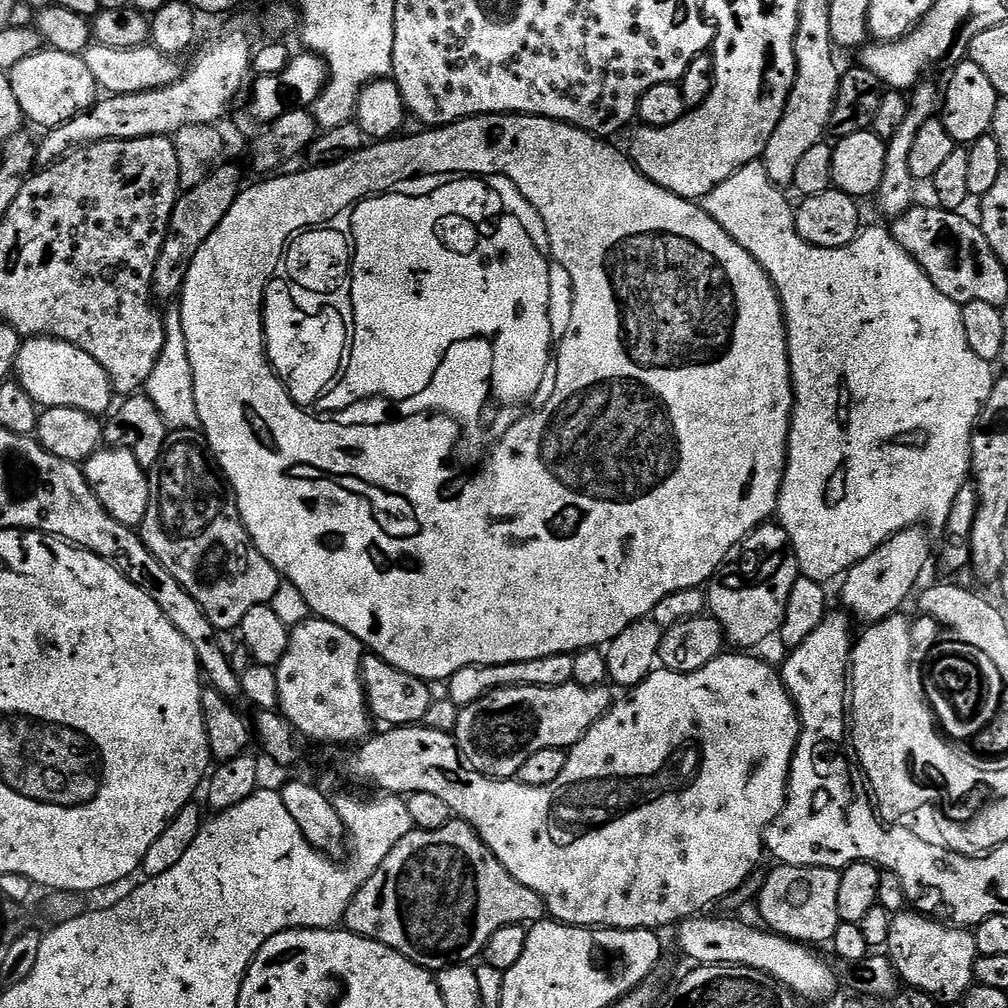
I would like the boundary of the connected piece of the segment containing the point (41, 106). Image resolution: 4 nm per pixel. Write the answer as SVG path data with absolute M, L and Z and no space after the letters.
M41 50L38 54L30 54L30 58L11 68L10 79L23 119L41 124L41 129L44 130L70 122L70 118L91 108L98 99L97 82L83 55Z

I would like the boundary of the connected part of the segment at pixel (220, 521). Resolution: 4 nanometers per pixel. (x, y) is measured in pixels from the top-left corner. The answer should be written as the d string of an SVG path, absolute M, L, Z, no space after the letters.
M169 431L171 446L150 470L150 506L138 531L150 554L174 574L213 626L236 630L254 606L272 603L282 577L257 550L215 456L207 447L199 448L192 436Z

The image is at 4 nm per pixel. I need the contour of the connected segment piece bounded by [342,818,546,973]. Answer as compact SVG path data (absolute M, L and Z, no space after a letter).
M453 818L438 830L413 830L406 834L406 838L386 854L376 873L354 894L342 924L356 936L390 946L418 966L437 973L456 964L468 964L475 956L477 959L486 942L490 942L502 926L528 926L545 919L545 916L546 909L540 896L508 873L506 866L498 862L471 826Z

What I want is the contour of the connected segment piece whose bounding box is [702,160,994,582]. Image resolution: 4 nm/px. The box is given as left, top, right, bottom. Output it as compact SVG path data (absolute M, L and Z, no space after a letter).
M760 160L750 162L746 166L742 166L736 171L733 176L726 178L726 182L719 184L714 190L710 190L710 194L702 197L702 207L705 212L710 214L710 218L714 218L714 222L718 222L718 226L722 226L722 230L726 230L726 234L730 234L730 238L734 242L738 242L738 246L742 246L750 253L758 262L758 266L762 266L762 270L768 277L772 279L772 285L776 288L777 295L780 296L780 309L784 312L784 333L788 336L788 366L792 371L792 421L788 423L788 448L787 459L784 462L784 479L780 482L780 500L778 503L778 523L786 530L786 534L792 543L792 552L796 555L796 566L799 575L805 580L819 580L821 582L829 582L835 578L843 577L844 573L849 568L853 568L858 562L862 562L862 558L866 558L870 554L874 554L874 550L878 550L878 546L882 546L894 534L904 531L921 523L920 519L924 519L923 523L929 529L943 529L945 522L948 521L950 514L950 506L954 502L954 494L958 494L960 487L969 479L970 469L972 466L972 431L976 429L978 422L978 414L982 410L982 406L986 402L986 398L990 398L990 390L994 373L992 373L993 365L989 361L978 358L978 354L974 354L974 350L970 350L970 342L966 342L966 329L962 327L962 307L954 303L950 298L946 298L946 294L942 294L938 290L938 286L934 286L934 282L930 282L928 275L922 270L922 266L918 266L918 262L914 262L914 258L910 258L906 254L906 250L902 250L902 246L898 246L898 242L893 238L891 231L887 227L884 228L868 228L865 227L859 236L855 236L849 244L841 248L819 248L813 244L807 244L801 238L796 229L796 214L793 205L788 205L788 200L783 196L781 189L770 182L770 178L766 174L763 163Z

